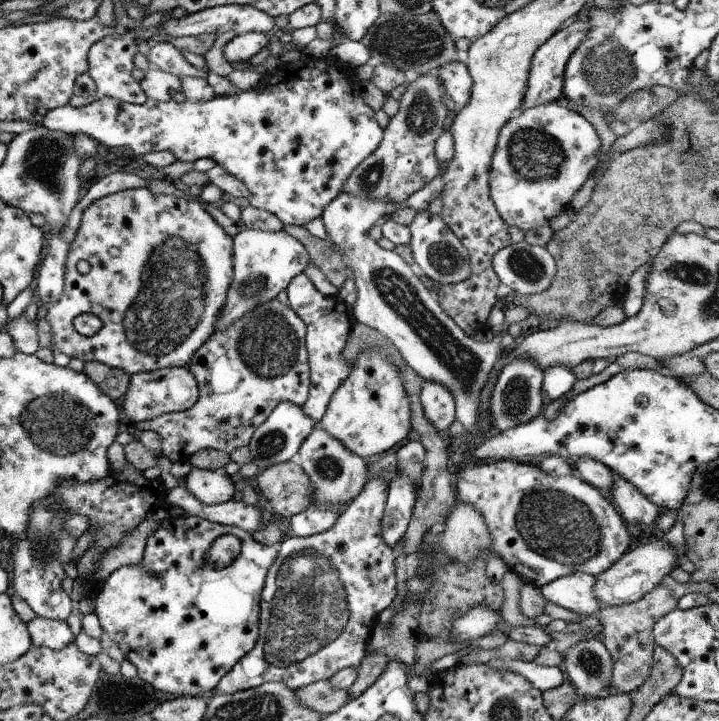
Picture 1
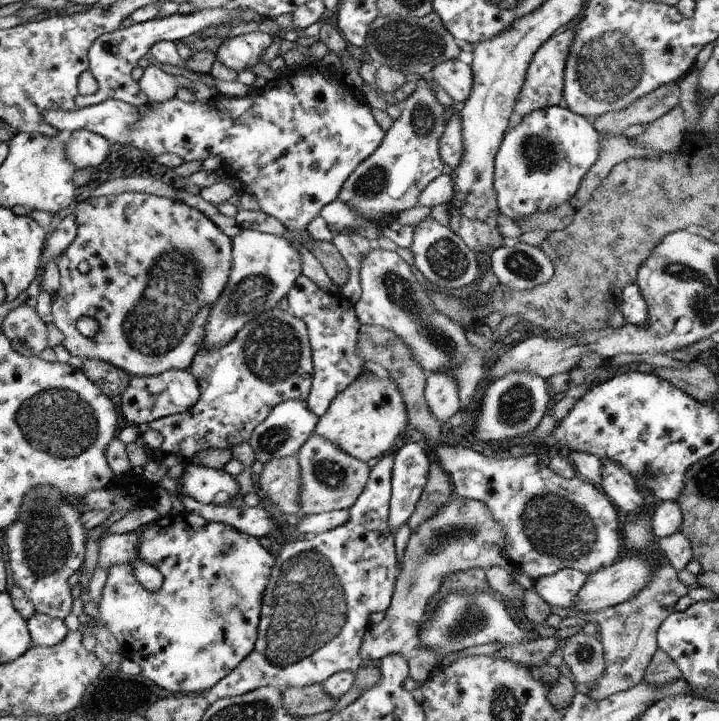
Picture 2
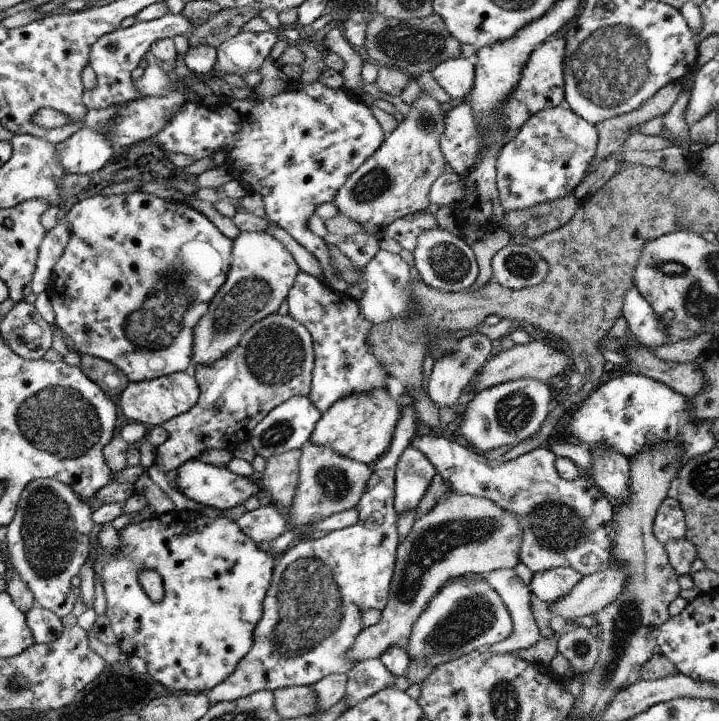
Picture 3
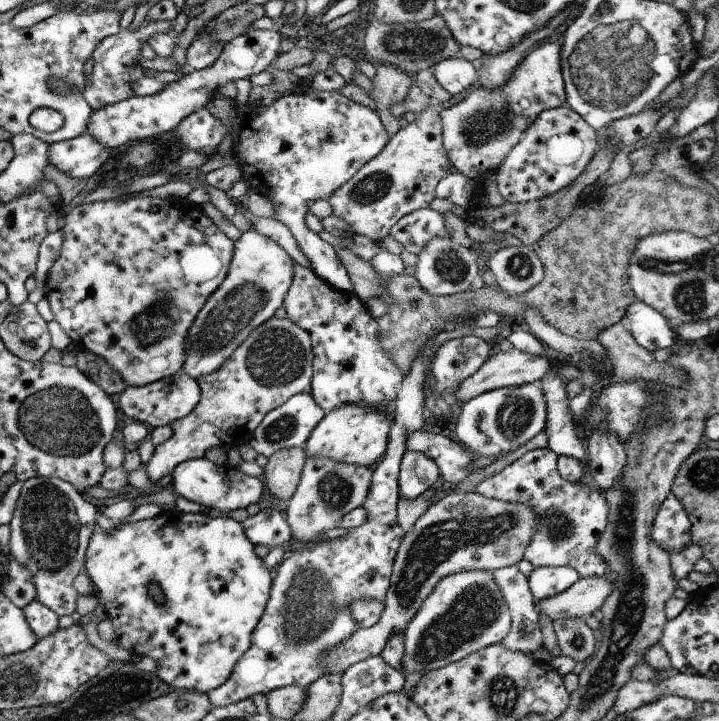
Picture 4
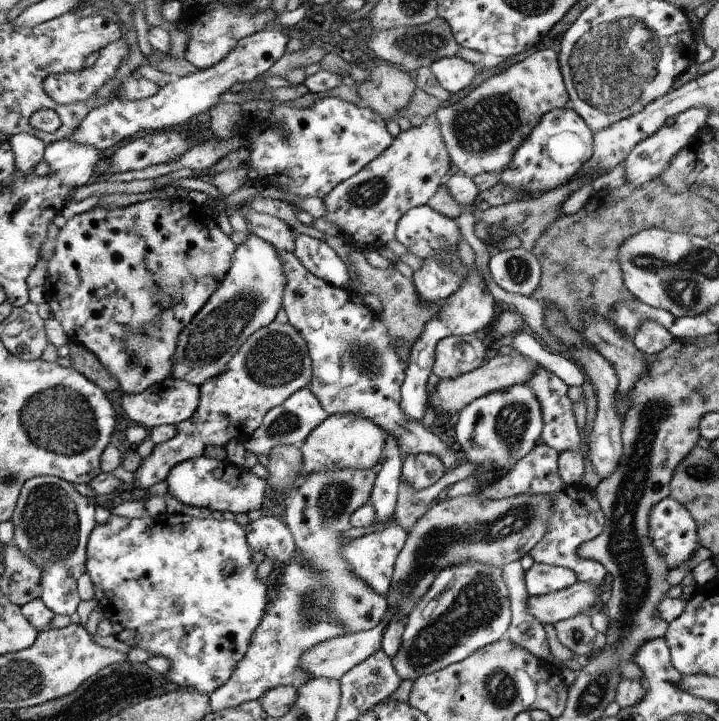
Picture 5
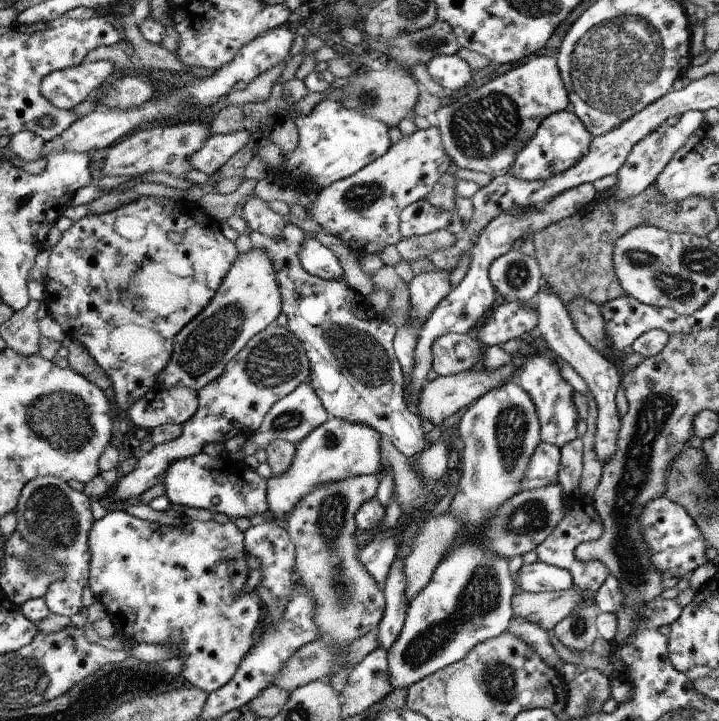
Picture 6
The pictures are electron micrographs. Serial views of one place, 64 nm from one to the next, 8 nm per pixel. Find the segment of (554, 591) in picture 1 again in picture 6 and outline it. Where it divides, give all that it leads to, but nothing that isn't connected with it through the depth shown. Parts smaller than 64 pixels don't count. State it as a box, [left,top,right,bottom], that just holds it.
[516,561,574,593]

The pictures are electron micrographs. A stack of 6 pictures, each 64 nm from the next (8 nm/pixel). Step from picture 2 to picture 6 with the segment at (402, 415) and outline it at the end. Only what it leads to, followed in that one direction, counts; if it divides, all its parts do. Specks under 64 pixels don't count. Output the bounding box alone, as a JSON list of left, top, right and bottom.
[267,417,385,524]

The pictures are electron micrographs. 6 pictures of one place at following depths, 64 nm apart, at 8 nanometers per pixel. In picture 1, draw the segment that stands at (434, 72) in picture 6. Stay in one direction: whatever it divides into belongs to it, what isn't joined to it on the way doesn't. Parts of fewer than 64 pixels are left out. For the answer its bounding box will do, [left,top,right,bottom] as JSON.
[436,60,473,107]

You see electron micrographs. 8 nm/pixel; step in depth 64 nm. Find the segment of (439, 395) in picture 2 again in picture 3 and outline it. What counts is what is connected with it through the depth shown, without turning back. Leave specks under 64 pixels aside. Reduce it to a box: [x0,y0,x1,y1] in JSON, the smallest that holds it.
[428,332,491,410]

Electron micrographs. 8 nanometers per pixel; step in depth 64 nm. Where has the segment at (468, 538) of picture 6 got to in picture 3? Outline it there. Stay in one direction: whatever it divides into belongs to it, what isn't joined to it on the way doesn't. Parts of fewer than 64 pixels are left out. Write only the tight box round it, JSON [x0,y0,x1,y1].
[408,378,552,666]

